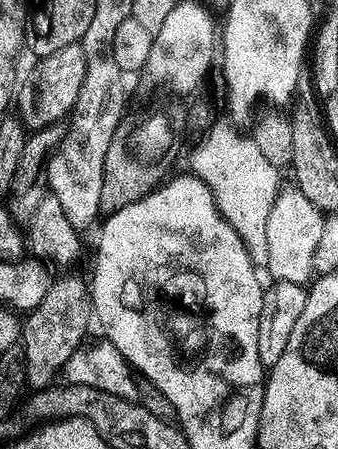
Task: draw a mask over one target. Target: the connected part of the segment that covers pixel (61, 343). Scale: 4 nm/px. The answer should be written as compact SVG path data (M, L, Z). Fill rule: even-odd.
M75 275L54 278L39 306L26 317L28 319L21 327L21 344L26 354L26 386L31 389L52 386L65 361L88 336L87 329L93 321L88 282Z

